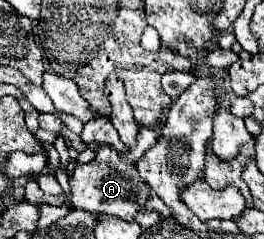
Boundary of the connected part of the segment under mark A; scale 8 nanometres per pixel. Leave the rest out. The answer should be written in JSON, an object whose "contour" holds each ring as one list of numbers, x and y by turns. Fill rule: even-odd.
{"contour":[[140,128,138,132,138,144,136,148,128,150,124,158,116,154,110,146,100,146,96,148,96,158,88,164,76,164,74,172,70,176,70,210,92,210,92,212,102,212,110,216,118,216,124,220,134,220,138,210,142,210,146,198,148,198,148,186,146,182,138,176,136,166,132,166,154,142,160,130,150,130,150,128]]}

